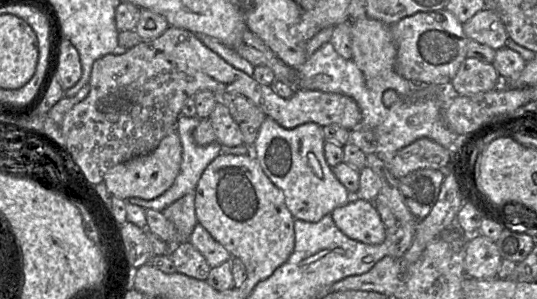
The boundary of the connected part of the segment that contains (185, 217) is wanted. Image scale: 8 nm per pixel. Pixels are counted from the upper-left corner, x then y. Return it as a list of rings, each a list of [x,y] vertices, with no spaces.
[[[195,192],[179,198],[162,211],[179,233],[179,243],[189,242],[195,225],[198,223],[195,212]]]

